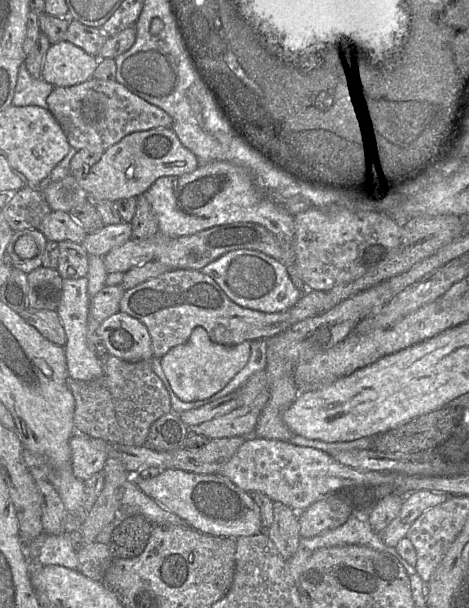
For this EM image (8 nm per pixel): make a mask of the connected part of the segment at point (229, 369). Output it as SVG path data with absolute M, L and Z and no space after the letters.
M196 327L188 340L170 349L160 359L163 372L179 399L185 402L207 399L220 390L240 371L250 356L250 341L234 346L213 342L202 327Z

